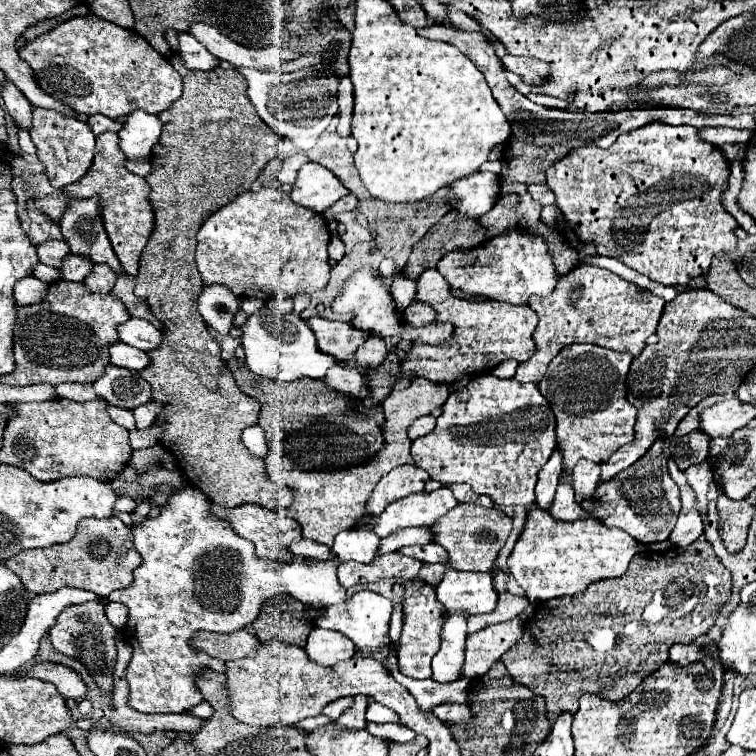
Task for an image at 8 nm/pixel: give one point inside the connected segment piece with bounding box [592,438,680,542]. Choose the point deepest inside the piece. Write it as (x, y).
(643, 500)

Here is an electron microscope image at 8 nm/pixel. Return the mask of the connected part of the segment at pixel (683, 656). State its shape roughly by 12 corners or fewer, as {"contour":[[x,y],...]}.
{"contour":[[674,644],[670,648],[670,660],[688,666],[700,660],[710,662],[698,644]]}

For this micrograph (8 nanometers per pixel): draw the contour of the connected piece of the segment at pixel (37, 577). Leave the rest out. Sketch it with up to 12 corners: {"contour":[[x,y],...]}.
{"contour":[[84,518],[74,540],[4,566],[28,592],[106,598],[142,558],[120,518]]}

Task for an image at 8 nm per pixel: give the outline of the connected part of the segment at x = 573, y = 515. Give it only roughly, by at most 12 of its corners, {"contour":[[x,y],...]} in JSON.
{"contour":[[560,482],[552,506],[546,510],[558,520],[592,516],[582,510],[568,482]]}

